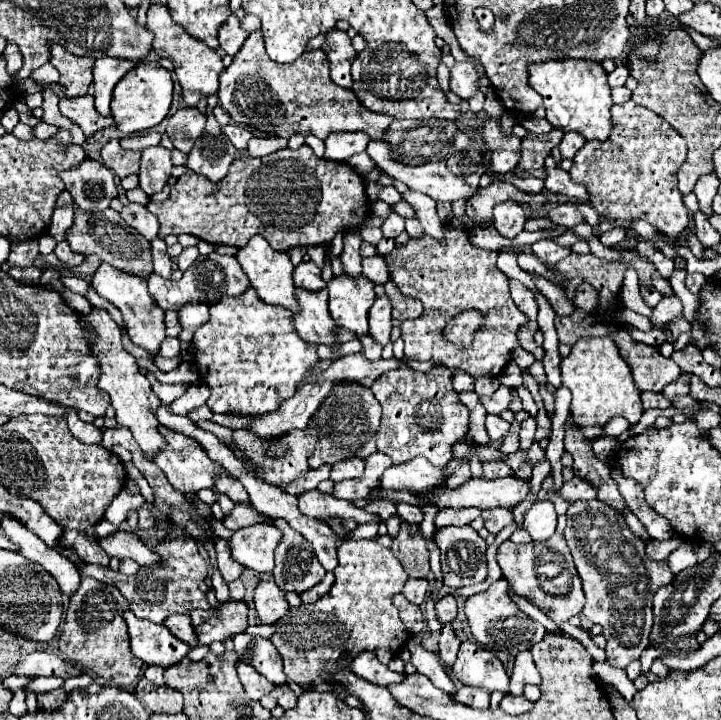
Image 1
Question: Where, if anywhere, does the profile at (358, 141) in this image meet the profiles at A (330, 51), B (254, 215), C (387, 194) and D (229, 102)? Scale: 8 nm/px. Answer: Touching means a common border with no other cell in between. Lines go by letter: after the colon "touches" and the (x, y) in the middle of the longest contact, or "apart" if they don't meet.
A: apart
B: touches (334, 160)
C: apart
D: touches (350, 131)

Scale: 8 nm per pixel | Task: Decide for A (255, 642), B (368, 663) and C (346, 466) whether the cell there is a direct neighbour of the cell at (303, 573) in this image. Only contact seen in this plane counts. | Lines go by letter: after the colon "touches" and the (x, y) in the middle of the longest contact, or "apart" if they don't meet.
A: apart
B: apart
C: apart

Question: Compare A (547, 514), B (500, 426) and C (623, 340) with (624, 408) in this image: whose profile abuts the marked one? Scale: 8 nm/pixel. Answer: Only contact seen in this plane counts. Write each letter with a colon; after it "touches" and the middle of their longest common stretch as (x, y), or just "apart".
A: apart
B: apart
C: touches (626, 363)

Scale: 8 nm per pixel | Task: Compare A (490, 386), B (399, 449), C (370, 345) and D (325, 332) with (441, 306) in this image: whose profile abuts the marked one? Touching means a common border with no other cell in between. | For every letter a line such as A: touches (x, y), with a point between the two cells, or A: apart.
A: touches (486, 376)
B: touches (445, 366)
C: apart
D: apart

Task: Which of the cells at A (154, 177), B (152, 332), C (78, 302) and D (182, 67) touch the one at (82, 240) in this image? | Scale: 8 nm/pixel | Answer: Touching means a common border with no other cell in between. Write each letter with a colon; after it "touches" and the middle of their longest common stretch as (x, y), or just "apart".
A: apart
B: touches (122, 270)
C: apart
D: apart

